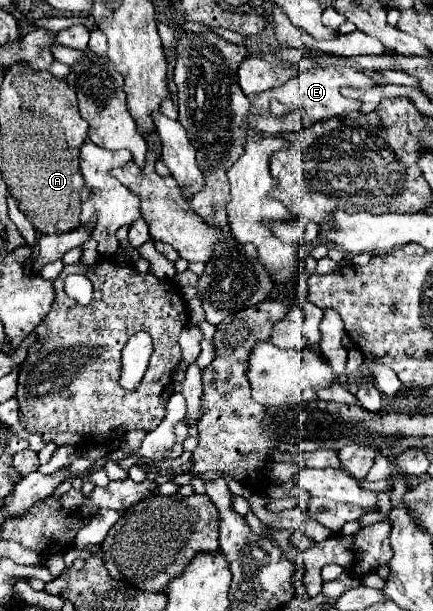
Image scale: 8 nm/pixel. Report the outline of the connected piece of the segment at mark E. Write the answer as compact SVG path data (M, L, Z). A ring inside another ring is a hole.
M343 60L329 62L329 66L323 66L323 68L317 68L317 70L299 72L297 78L291 78L287 84L283 84L279 88L273 88L269 92L261 92L261 94L257 94L253 98L251 110L259 112L257 130L271 132L271 134L277 134L277 132L297 132L297 130L303 130L307 126L313 126L317 120L325 120L325 118L341 116L341 114L347 114L347 112L353 112L353 110L361 110L361 102L359 100L353 100L353 98L347 98L347 96L341 94L341 88L345 88L345 86L365 90L365 88L377 86L377 82L371 80L365 72L355 70L353 66L345 64ZM271 98L277 98L279 102L289 106L289 114L285 118L279 120L279 118L273 118L267 112Z

